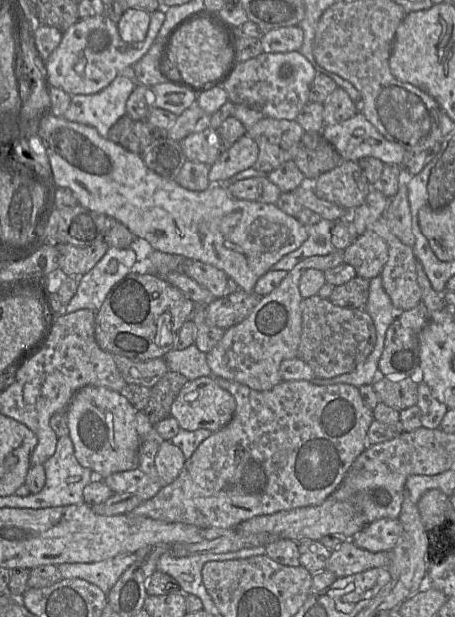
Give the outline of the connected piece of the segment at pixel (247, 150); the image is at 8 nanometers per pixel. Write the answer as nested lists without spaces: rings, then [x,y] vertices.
[[[247,134],[241,136],[230,148],[223,149],[211,165],[208,178],[211,184],[223,184],[235,174],[253,167],[259,148]]]

